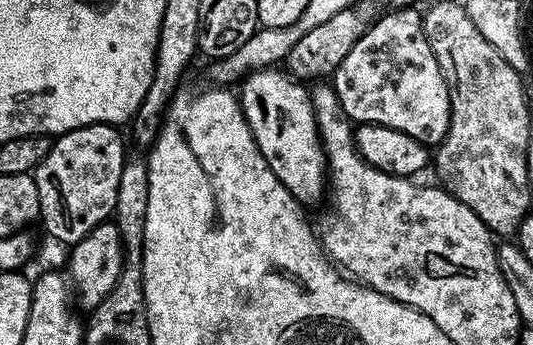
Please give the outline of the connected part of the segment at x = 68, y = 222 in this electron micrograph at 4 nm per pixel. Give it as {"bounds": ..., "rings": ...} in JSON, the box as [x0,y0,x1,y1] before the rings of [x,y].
{"bounds":[33,123,125,245],"rings":[[[94,123],[91,127],[78,127],[72,131],[66,131],[61,136],[58,136],[52,142],[49,153],[45,153],[45,161],[41,161],[41,165],[37,165],[33,172],[33,178],[37,185],[37,193],[39,194],[39,213],[38,218],[43,219],[43,227],[56,239],[59,243],[67,243],[73,245],[77,241],[81,241],[88,235],[89,232],[97,225],[108,222],[114,216],[115,206],[117,205],[117,185],[121,181],[121,169],[125,162],[125,154],[123,155],[123,139],[119,136],[120,128],[109,123]]]}

